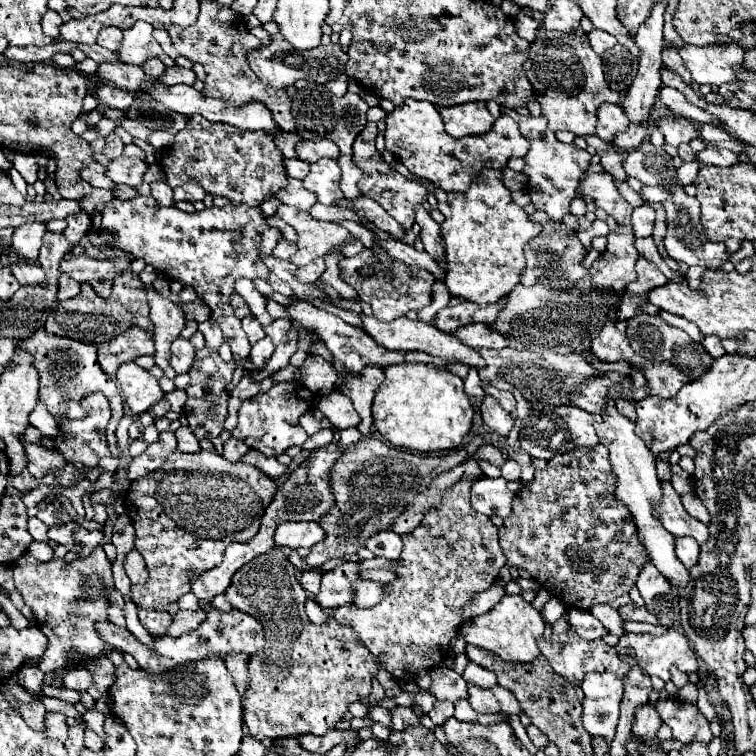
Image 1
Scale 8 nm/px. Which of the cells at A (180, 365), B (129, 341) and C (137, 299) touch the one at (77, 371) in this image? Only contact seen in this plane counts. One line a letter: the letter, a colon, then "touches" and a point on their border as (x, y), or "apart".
A: apart
B: touches (100, 365)
C: touches (68, 338)

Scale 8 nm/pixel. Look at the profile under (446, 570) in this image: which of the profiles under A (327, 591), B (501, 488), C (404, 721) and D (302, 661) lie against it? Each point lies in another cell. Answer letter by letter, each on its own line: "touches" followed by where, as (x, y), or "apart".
A: touches (341, 606)
B: touches (472, 507)
C: apart
D: touches (356, 634)

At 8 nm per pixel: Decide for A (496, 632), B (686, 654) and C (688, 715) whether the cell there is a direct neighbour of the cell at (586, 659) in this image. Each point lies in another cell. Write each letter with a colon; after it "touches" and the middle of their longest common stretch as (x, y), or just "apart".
A: touches (538, 646)
B: touches (620, 659)
C: apart

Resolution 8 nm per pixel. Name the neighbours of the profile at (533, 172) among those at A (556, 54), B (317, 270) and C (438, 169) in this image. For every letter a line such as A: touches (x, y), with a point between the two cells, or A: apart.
A: touches (547, 124)
B: apart
C: touches (519, 131)

